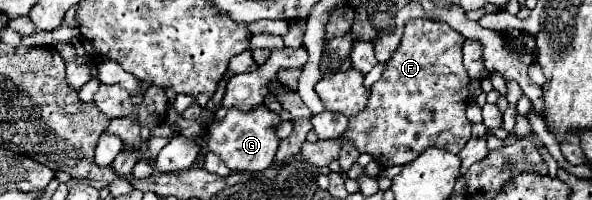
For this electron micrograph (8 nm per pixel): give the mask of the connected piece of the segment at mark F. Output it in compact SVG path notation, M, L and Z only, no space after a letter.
M408 21L398 49L386 61L384 75L372 85L366 109L350 117L342 139L354 141L360 153L370 153L386 169L406 165L430 147L458 155L472 127L466 119L470 77L462 65L462 43L464 37L446 23Z

